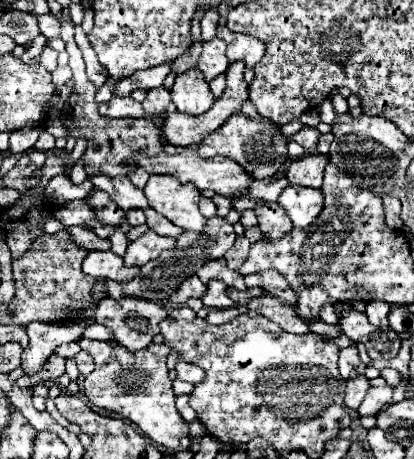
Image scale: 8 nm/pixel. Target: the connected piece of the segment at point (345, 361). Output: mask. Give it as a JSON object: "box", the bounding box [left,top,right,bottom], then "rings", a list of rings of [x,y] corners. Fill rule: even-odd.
{"box":[338,346,366,380],"rings":[[[356,346],[342,348],[342,350],[340,350],[340,362],[338,362],[338,368],[340,368],[340,376],[342,376],[344,380],[350,376],[350,372],[364,374],[366,364],[360,360],[358,348],[356,348]]]}

